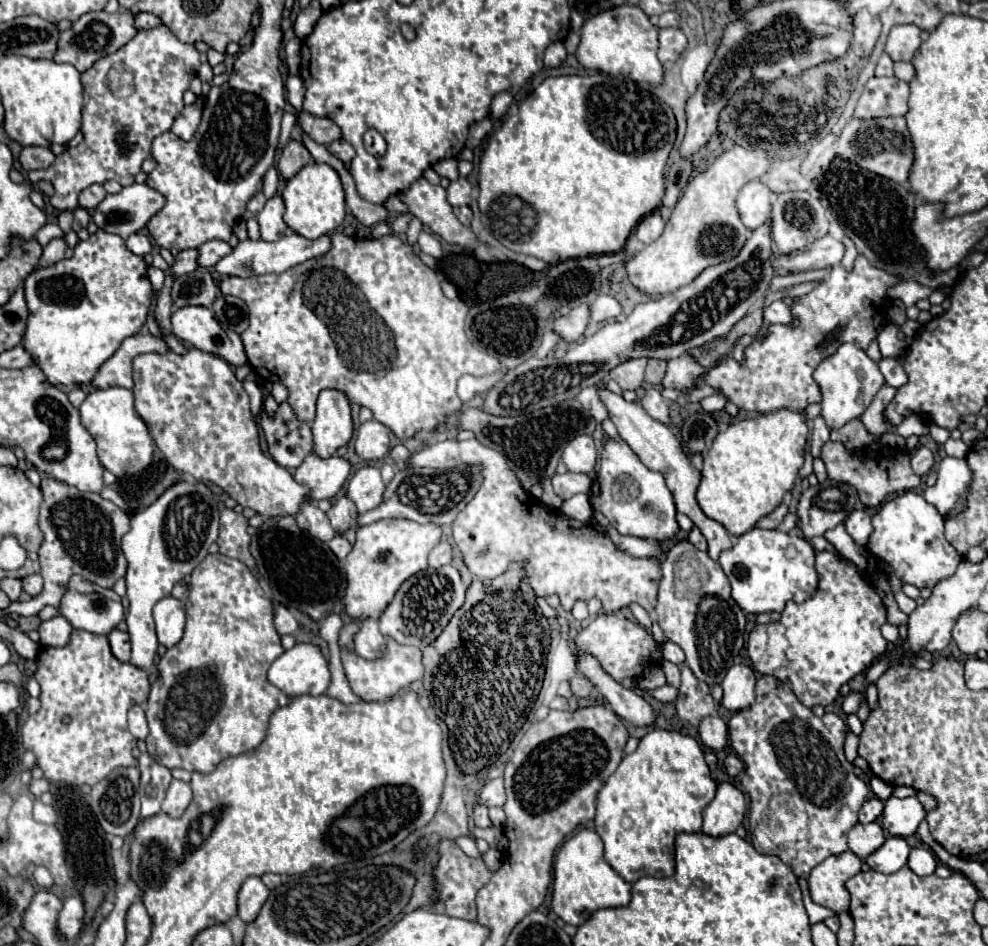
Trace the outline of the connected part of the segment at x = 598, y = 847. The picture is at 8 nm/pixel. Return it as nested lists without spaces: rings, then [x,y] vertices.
[[[580,830],[568,838],[554,862],[552,912],[566,924],[580,926],[592,912],[602,908],[622,908],[630,902],[632,886],[604,860],[604,844],[594,830]]]

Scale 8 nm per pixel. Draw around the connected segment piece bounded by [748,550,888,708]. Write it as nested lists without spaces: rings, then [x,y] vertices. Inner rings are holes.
[[[836,550],[816,552],[816,572],[818,572],[818,590],[812,598],[802,604],[788,602],[782,618],[770,624],[756,624],[748,638],[748,656],[752,666],[760,674],[776,676],[780,682],[788,682],[800,702],[812,708],[814,704],[828,706],[836,700],[840,686],[852,680],[856,674],[864,672],[874,660],[880,660],[886,652],[886,638],[880,634],[880,626],[886,622],[886,606],[878,596],[876,588],[862,576],[854,562],[846,560]]]

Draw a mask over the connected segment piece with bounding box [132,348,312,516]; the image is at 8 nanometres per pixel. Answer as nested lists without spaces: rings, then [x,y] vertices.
[[[196,348],[188,350],[186,356],[178,356],[174,352],[166,352],[164,356],[136,356],[132,392],[136,398],[136,412],[142,416],[156,446],[176,468],[176,472],[188,474],[202,482],[218,484],[238,504],[244,508],[254,508],[262,516],[296,516],[302,504],[312,502],[308,498],[310,490],[304,484],[298,484],[286,468],[262,452],[258,426],[250,414],[248,394],[226,360]]]

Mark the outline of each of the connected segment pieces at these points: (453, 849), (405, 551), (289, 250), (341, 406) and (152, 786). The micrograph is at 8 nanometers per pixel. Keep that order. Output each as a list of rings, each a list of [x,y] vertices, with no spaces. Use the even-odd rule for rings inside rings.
[[[442,840],[438,842],[438,850],[440,850],[440,862],[438,868],[434,870],[434,882],[440,888],[440,900],[436,902],[436,906],[432,910],[446,914],[446,916],[456,916],[456,918],[464,918],[464,920],[476,920],[476,892],[490,880],[492,872],[486,868],[482,858],[470,858],[466,856],[454,842],[450,840]]]
[[[402,518],[378,520],[368,526],[360,526],[356,532],[356,544],[344,560],[346,570],[346,612],[356,618],[378,618],[390,604],[392,596],[404,580],[420,570],[428,568],[428,554],[440,542],[442,528],[438,524],[418,524]]]
[[[288,230],[280,240],[276,242],[264,242],[264,240],[244,240],[240,242],[232,254],[228,254],[224,260],[220,260],[214,268],[218,272],[222,272],[224,276],[240,276],[240,278],[250,278],[250,276],[258,276],[258,274],[266,274],[266,272],[284,272],[296,264],[302,264],[310,258],[318,258],[324,256],[330,250],[330,236],[324,234],[316,240],[308,240],[292,230]]]
[[[322,390],[316,400],[316,418],[312,424],[314,452],[318,456],[332,456],[340,446],[352,438],[352,410],[350,400],[340,390]]]
[[[140,754],[138,758],[142,780],[140,780],[140,796],[142,796],[142,810],[140,820],[146,820],[160,812],[160,802],[166,796],[166,790],[172,782],[172,774],[168,768],[160,766],[148,754]]]

